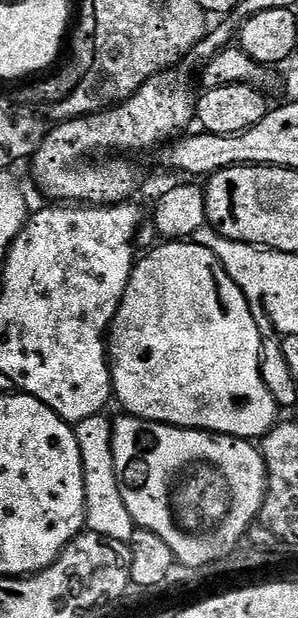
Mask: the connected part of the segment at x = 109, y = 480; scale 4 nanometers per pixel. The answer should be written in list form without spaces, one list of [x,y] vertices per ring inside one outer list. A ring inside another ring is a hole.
[[[107,415],[91,416],[74,425],[78,446],[82,450],[82,466],[86,482],[86,521],[87,531],[97,532],[106,538],[114,538],[125,542],[131,541],[136,523],[130,518],[130,510],[126,510],[126,502],[122,502],[120,483],[116,477],[114,450],[112,449],[112,425]]]

